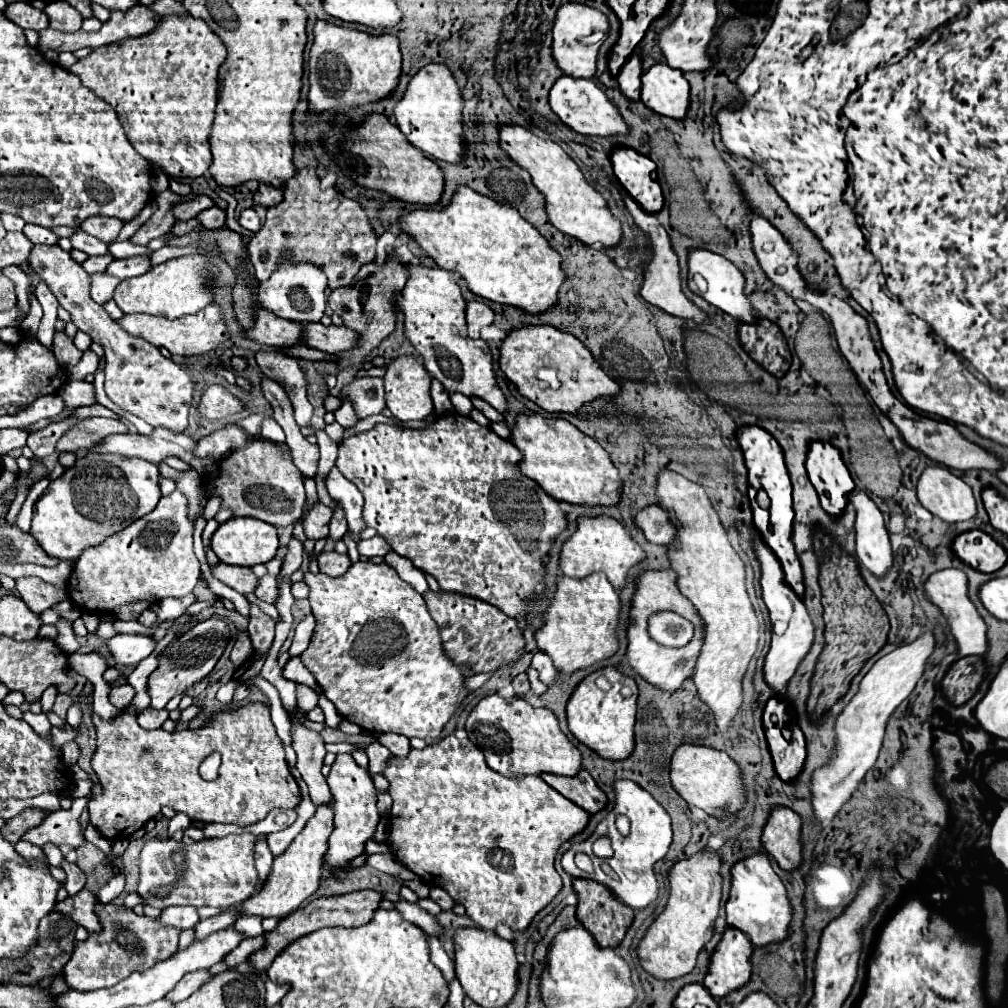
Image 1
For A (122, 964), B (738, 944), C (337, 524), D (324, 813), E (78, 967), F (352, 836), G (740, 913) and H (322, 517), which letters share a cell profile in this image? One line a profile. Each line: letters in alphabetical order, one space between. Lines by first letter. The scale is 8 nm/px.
A E
B
C
D
F
G
H

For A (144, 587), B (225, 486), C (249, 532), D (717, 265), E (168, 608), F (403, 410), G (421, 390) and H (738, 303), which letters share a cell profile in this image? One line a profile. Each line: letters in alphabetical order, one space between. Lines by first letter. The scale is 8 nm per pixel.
A
B
C
D H
E
F G

